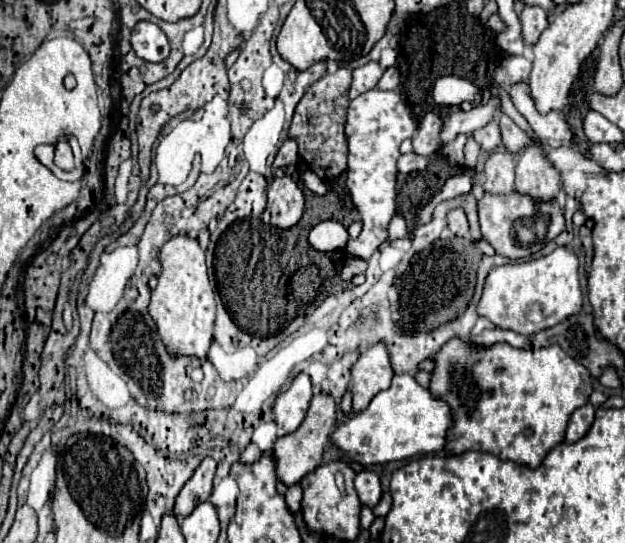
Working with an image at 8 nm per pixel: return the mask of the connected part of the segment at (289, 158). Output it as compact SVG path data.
M286 139L274 159L274 167L286 167L296 161L298 161L298 145L294 139Z

